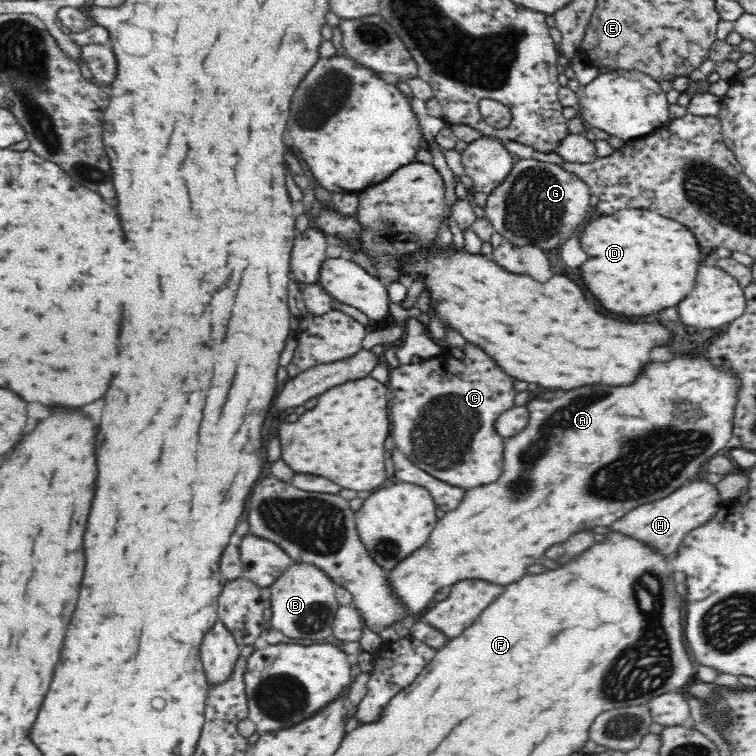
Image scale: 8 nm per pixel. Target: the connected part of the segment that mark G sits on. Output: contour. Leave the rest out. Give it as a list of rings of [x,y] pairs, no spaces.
[[[520,159],[506,180],[488,195],[484,214],[503,240],[518,246],[554,248],[564,244],[586,220],[590,196],[590,187],[564,167],[536,159]]]

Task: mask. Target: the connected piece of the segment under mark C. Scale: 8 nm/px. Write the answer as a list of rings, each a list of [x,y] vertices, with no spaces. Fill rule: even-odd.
[[[468,342],[463,352],[463,361],[445,351],[439,356],[422,359],[418,363],[404,366],[401,364],[400,368],[389,371],[390,378],[387,382],[388,390],[394,394],[394,406],[390,406],[390,416],[394,418],[392,438],[396,446],[412,460],[412,464],[416,464],[424,472],[466,492],[492,484],[501,475],[504,438],[495,431],[495,422],[502,412],[514,408],[516,392],[512,386],[514,378],[506,376],[486,356],[486,352]]]

